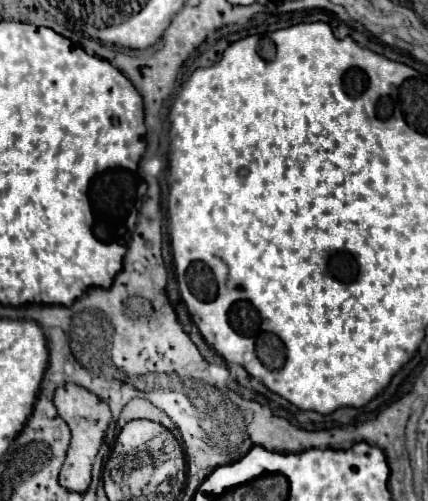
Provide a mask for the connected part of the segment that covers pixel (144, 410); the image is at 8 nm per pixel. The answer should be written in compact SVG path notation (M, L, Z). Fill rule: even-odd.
M134 399L134 401L130 401L126 407L124 407L124 411L122 411L122 415L120 415L120 419L118 419L118 425L120 427L124 427L128 421L132 421L132 419L150 419L150 421L156 421L156 423L160 423L160 425L164 425L166 429L170 429L172 433L176 431L176 427L174 427L174 423L170 421L170 417L166 415L166 413L162 413L158 407L154 407L150 401L146 401L146 399Z

